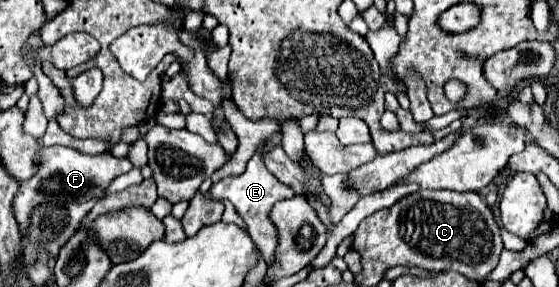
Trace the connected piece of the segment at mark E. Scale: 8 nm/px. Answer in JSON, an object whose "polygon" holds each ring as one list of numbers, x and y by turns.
{"polygon":[[277,133,273,135,271,139,268,139,259,150,255,152,253,157,249,159,247,163,247,169,241,173,241,175,229,175,225,179,221,179,219,183,215,183,211,189,209,189,209,197,211,199,229,199,237,213,241,215,241,219,245,221,247,225,247,231,249,235,255,239,255,243,259,243,261,247,261,253,263,253,263,259,267,265,273,265,275,263,275,251,277,251,277,245,279,245,279,235,277,235,277,227,273,225,273,221,269,219,269,213,273,209,273,205,281,199,287,199,287,197,293,197,295,191,293,187,281,183,279,179,275,179,275,175,271,175,265,167,263,167,263,153,269,147,280,145,282,141,283,133]]}

